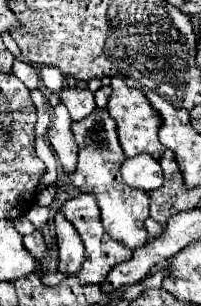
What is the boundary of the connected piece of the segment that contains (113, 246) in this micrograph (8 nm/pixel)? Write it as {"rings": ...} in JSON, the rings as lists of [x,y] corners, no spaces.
{"rings":[[[78,195],[70,201],[66,201],[60,209],[60,213],[66,217],[66,221],[70,221],[74,225],[74,229],[80,233],[82,241],[84,241],[84,247],[86,247],[86,259],[82,263],[82,269],[78,271],[78,279],[82,285],[100,285],[100,281],[106,279],[106,275],[110,273],[112,267],[116,267],[118,263],[124,263],[132,257],[132,251],[118,243],[116,239],[112,239],[104,227],[102,227],[102,221],[100,221],[100,209],[98,209],[98,203],[92,195]]]}

